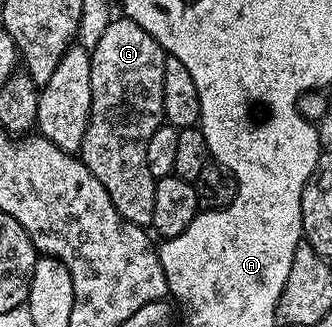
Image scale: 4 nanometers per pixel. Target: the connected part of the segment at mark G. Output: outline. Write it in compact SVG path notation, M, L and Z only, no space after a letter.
M116 16L105 29L91 55L91 110L85 139L78 156L105 187L113 207L129 223L150 227L153 223L153 191L156 177L149 175L145 150L157 127L164 124L163 80L167 54L137 23Z

